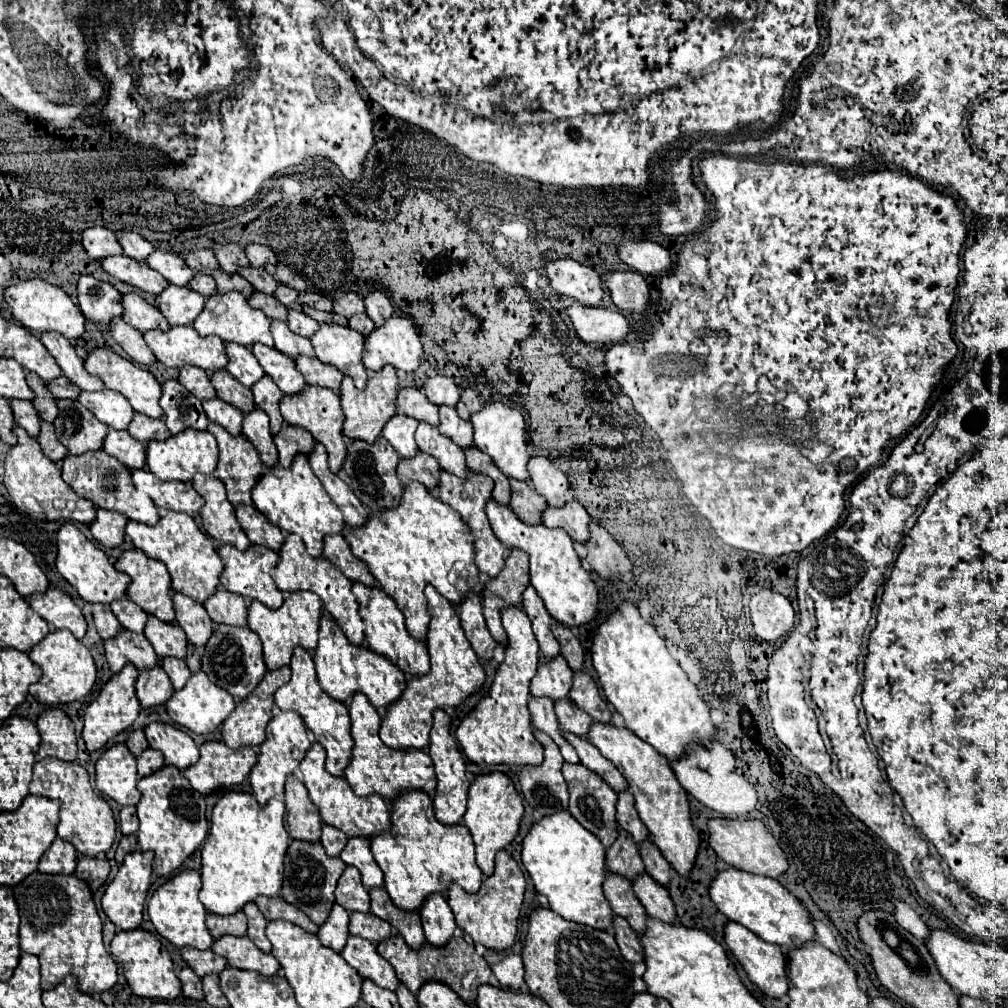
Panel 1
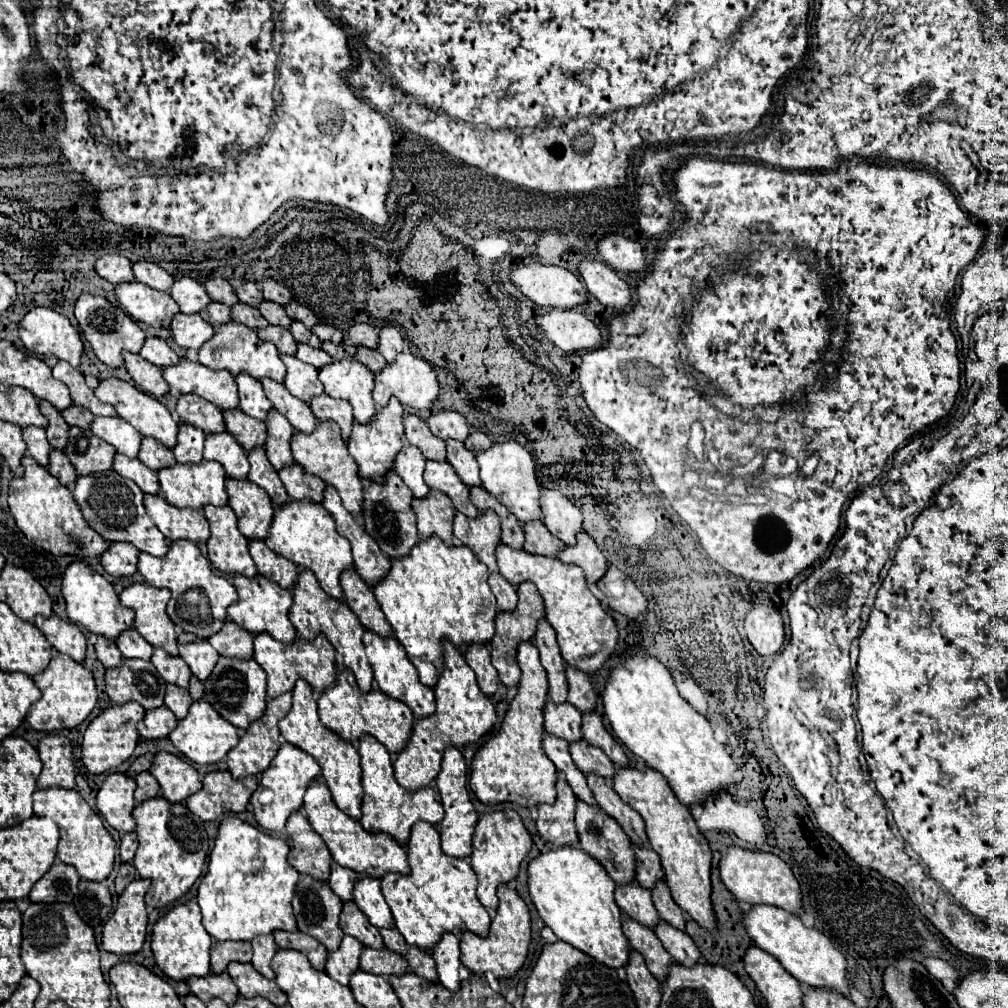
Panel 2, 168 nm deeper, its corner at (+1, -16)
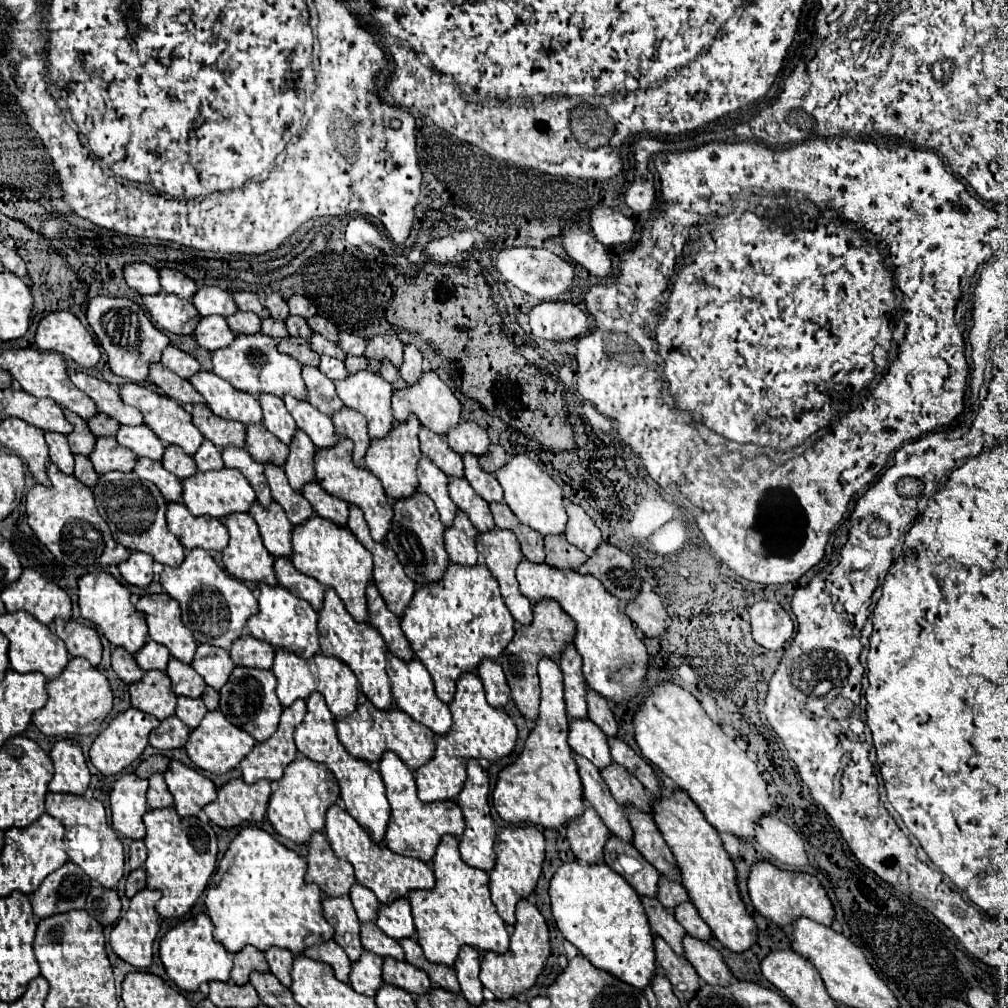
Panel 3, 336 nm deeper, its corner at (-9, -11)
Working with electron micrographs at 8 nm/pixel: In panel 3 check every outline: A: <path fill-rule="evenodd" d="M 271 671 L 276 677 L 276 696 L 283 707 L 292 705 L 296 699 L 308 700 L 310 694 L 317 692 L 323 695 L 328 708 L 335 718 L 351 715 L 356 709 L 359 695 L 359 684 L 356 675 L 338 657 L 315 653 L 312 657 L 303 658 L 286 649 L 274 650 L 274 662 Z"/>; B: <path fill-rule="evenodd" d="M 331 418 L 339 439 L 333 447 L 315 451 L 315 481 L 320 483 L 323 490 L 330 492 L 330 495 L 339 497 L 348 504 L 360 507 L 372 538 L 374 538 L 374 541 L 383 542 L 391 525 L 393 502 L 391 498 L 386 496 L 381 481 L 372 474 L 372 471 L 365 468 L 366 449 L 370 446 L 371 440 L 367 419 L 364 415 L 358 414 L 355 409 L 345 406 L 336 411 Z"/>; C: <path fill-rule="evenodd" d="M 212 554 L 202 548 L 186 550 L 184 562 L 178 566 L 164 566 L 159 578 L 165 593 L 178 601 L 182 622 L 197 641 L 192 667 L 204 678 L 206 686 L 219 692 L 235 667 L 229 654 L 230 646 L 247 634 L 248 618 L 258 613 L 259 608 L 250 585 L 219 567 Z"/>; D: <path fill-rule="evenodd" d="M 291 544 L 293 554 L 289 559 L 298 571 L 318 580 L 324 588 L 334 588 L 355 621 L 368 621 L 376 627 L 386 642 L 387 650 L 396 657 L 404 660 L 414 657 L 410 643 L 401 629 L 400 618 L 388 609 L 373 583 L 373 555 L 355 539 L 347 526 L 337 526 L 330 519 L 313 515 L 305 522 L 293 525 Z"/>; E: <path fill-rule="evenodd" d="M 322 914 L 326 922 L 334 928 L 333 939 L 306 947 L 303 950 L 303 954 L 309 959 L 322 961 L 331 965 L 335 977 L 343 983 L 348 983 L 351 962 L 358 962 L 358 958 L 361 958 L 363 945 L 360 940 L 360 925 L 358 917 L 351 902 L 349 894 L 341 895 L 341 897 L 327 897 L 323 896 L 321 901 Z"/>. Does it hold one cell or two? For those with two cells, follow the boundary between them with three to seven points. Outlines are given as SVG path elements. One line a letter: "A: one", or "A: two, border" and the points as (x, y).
A: one
B: two, border (339, 436), (347, 437), (350, 440), (352, 444), (351, 458), (357, 466), (364, 468)
C: two, border (197, 643), (207, 642), (228, 651)
D: two, border (372, 582), (364, 589), (367, 620)
E: two, border (332, 940), (341, 948), (350, 962)

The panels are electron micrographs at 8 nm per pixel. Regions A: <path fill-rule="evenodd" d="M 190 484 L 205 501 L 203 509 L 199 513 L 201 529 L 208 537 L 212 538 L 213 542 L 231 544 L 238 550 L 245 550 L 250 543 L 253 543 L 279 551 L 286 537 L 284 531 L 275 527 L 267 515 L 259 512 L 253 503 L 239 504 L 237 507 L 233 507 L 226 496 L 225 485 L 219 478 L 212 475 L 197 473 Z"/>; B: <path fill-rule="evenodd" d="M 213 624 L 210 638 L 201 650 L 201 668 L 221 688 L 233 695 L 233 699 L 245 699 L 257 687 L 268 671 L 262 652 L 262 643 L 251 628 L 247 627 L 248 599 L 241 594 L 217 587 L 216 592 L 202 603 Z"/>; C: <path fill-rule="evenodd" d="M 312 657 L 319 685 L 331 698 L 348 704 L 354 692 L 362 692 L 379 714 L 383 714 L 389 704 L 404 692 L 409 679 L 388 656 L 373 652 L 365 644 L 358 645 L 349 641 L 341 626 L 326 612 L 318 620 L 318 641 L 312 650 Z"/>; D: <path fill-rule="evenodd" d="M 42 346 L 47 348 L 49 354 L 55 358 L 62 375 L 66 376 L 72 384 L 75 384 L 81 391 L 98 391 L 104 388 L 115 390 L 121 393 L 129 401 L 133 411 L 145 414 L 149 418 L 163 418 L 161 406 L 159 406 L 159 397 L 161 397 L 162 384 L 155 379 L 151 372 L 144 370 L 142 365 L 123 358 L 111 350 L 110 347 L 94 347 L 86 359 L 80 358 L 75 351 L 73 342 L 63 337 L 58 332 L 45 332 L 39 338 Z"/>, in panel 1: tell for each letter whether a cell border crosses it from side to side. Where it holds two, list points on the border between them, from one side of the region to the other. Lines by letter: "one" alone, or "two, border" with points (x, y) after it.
A: two, border (235, 507), (236, 520), (250, 542)
B: two, border (214, 623), (230, 624), (245, 625)
C: one
D: two, border (84, 359), (84, 367), (91, 374), (96, 375), (106, 387)

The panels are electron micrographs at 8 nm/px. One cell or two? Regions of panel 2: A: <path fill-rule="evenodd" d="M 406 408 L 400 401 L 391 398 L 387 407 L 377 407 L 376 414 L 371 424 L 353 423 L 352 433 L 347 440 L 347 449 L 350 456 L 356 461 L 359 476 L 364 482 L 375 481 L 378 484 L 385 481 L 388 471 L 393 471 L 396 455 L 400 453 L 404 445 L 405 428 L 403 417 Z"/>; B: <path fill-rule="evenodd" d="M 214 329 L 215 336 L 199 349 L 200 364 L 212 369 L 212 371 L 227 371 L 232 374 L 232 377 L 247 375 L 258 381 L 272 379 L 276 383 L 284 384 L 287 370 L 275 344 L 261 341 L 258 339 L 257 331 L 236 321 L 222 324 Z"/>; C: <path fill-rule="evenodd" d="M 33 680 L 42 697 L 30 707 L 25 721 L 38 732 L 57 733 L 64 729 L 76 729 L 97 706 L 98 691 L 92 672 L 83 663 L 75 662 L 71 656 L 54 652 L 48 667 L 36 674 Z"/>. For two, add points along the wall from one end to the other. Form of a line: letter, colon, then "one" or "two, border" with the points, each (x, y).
A: one
B: one
C: one

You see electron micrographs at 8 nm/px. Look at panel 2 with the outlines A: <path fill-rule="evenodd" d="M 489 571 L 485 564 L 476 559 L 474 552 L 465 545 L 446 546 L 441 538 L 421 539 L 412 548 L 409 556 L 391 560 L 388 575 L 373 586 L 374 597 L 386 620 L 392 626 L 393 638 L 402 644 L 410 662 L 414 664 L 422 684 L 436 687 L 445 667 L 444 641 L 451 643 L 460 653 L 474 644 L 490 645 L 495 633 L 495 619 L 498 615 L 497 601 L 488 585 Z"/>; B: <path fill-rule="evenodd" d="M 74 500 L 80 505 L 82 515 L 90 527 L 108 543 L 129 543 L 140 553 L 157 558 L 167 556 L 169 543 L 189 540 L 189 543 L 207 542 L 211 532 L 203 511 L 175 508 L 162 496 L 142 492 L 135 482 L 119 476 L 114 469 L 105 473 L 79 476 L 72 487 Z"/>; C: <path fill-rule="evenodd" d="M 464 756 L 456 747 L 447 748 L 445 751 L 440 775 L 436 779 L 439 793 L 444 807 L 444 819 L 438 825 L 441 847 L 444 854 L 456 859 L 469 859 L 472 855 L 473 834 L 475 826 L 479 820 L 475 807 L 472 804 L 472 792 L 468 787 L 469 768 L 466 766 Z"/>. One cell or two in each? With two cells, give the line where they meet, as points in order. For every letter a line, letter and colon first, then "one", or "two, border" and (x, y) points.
A: one
B: two, border (145, 494), (142, 498), (145, 512), (169, 542)
C: one

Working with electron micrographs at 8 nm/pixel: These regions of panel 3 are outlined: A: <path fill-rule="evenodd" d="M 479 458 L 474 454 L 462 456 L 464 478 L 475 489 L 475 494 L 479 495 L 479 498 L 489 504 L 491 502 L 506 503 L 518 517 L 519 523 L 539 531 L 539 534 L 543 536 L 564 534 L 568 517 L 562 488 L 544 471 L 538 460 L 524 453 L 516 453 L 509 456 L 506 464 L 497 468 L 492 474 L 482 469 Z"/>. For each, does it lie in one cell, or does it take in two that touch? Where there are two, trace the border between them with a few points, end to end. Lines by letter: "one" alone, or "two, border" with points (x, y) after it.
A: two, border (493, 474), (502, 489), (503, 501)

